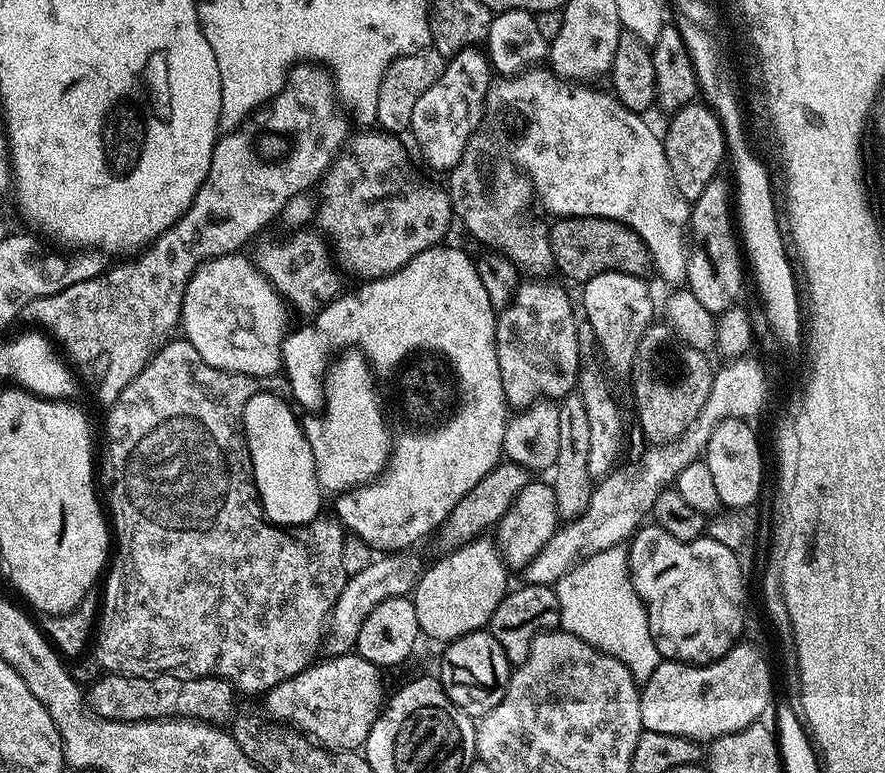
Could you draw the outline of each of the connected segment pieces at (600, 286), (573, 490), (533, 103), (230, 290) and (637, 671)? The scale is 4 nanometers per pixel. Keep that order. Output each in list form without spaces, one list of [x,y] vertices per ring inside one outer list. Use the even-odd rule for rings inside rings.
[[[621,272],[598,274],[598,278],[583,281],[584,316],[588,319],[585,321],[596,335],[596,348],[604,355],[603,363],[609,373],[624,377],[631,373],[638,342],[642,342],[642,334],[653,323],[652,296],[644,282],[641,277]]]
[[[578,394],[565,396],[558,404],[558,458],[550,470],[550,483],[556,495],[556,515],[561,521],[576,520],[590,506],[594,478],[588,469],[590,462],[590,421],[586,406]]]
[[[536,66],[531,70],[521,71],[511,78],[500,78],[495,81],[494,95],[487,101],[486,108],[490,113],[493,112],[500,120],[524,120],[524,129],[520,132],[520,137],[512,144],[512,153],[510,159],[517,168],[523,170],[529,183],[532,184],[532,190],[537,201],[544,203],[544,208],[548,212],[553,212],[553,217],[563,218],[566,216],[601,216],[622,222],[626,227],[632,228],[642,238],[644,244],[648,246],[651,265],[654,272],[664,280],[683,281],[688,275],[688,252],[686,251],[686,229],[690,224],[690,204],[689,201],[683,200],[677,193],[676,187],[672,185],[672,175],[666,162],[664,153],[663,139],[644,121],[645,117],[638,112],[626,110],[622,102],[613,98],[607,91],[599,92],[596,86],[573,86],[569,81],[559,77],[555,72],[544,66]]]
[[[244,254],[216,256],[205,260],[188,280],[180,311],[180,324],[184,328],[182,336],[194,350],[198,350],[198,354],[202,354],[202,362],[210,362],[210,366],[218,370],[241,372],[253,378],[272,376],[282,368],[280,349],[290,331],[288,312],[290,308],[284,297],[253,261],[251,264]]]
[[[617,546],[602,550],[580,564],[575,564],[554,587],[560,603],[559,627],[563,631],[582,638],[582,642],[598,649],[599,652],[605,652],[607,656],[618,658],[618,662],[622,662],[626,670],[630,670],[630,674],[637,682],[646,681],[650,678],[650,674],[654,674],[656,667],[662,663],[662,657],[658,654],[654,646],[654,638],[650,634],[648,609],[634,590],[634,582],[628,569],[627,547]]]

